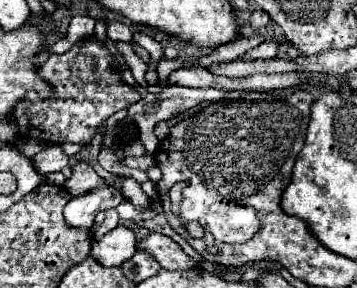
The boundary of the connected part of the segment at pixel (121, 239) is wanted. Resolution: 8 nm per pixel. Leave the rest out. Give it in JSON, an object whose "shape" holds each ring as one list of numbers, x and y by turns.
{"shape":[[118,225,108,231,104,237,92,241,92,255,98,263,106,267,118,267,126,259,130,259,136,251,136,235,130,227]]}

